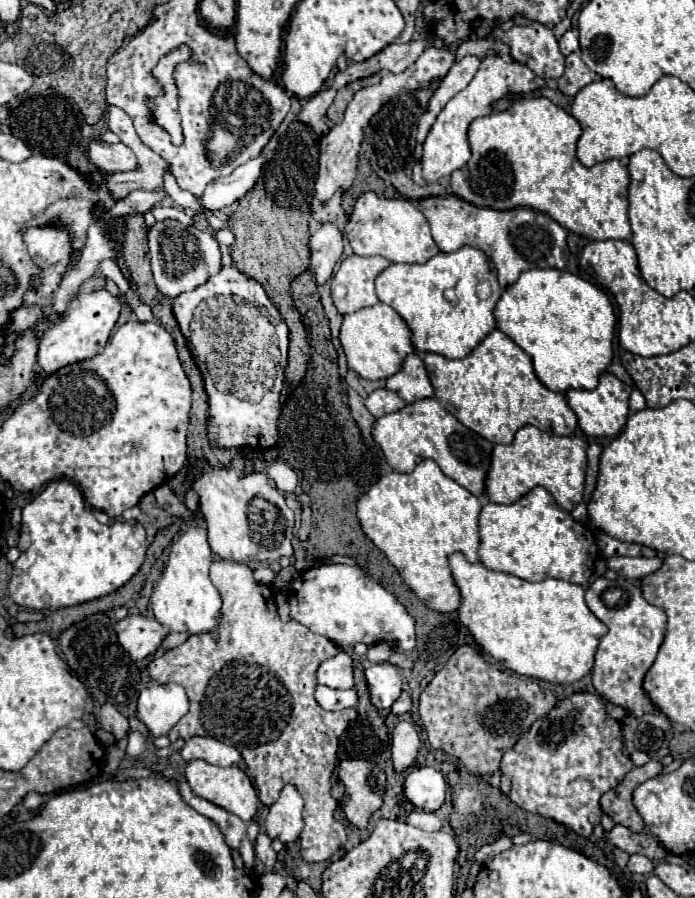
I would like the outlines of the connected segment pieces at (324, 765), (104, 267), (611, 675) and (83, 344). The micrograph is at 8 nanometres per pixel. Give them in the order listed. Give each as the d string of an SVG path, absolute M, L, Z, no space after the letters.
M217 560L211 564L211 580L221 594L221 618L213 632L203 632L187 638L173 650L167 650L163 656L153 658L147 666L149 676L159 684L181 684L189 698L189 712L179 720L169 732L169 740L177 738L189 740L193 736L211 736L237 748L247 762L249 774L255 778L259 800L265 806L271 806L285 784L293 784L305 802L303 810L304 827L299 836L300 854L305 862L325 862L335 850L339 850L347 836L343 824L333 818L337 800L331 798L331 774L339 762L339 738L347 730L349 722L357 718L357 710L351 712L325 712L315 702L315 670L317 666L335 656L339 648L301 626L299 622L281 622L277 616L273 592L269 586L255 582L253 570L247 564Z
M103 260L101 266L99 266L99 272L101 272L101 276L111 278L111 280L119 286L121 296L123 296L123 300L125 300L125 308L131 310L131 288L129 288L129 282L125 280L125 276L121 274L119 266L117 266L113 260Z
M597 578L587 590L585 590L585 602L589 610L607 624L609 632L601 638L597 654L595 654L595 666L593 666L593 686L595 690L607 698L613 704L623 706L635 716L643 716L645 712L655 712L653 702L643 692L643 676L655 662L657 650L665 636L665 624L667 616L661 608L649 604L641 588L627 580L627 578Z
M93 276L93 278L85 280L81 284L77 296L69 304L69 310L65 312L63 320L59 320L57 324L51 324L39 342L37 382L45 380L45 376L51 376L53 372L57 372L63 366L69 366L69 364L75 364L75 362L101 354L117 318L119 318L119 312L121 312L119 298L111 296L105 290L105 280L101 280L101 276Z

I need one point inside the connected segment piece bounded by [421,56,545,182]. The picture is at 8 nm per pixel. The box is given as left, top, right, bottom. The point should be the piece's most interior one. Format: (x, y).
(446, 149)

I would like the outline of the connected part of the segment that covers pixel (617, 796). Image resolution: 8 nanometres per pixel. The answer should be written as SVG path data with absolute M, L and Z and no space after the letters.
M649 760L643 766L635 766L617 788L613 788L601 796L601 810L605 814L609 814L615 824L627 826L631 832L641 832L645 824L643 824L639 812L635 810L635 806L631 804L631 796L633 796L633 790L641 782L655 778L661 772L661 768L663 766L657 760Z

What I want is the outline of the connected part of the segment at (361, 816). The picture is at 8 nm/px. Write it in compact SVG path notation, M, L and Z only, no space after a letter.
M341 760L339 780L345 786L341 804L347 820L365 830L369 816L383 804L385 772L369 760Z

